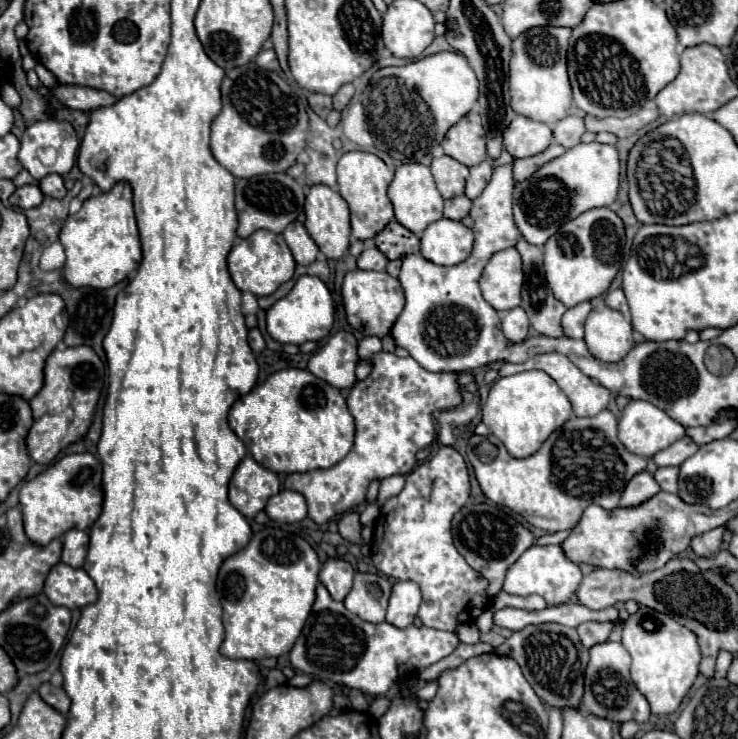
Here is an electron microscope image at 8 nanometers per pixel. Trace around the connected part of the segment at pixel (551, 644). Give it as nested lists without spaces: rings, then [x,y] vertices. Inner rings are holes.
[[[540,623],[528,625],[520,631],[514,631],[500,647],[498,653],[512,657],[538,697],[548,705],[558,709],[578,707],[584,691],[584,671],[588,665],[588,649],[580,643],[576,629],[558,625],[558,623]]]

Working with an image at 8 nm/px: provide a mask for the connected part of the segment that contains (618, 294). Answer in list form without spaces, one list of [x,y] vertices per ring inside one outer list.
[[[614,289],[614,291],[608,291],[608,295],[606,295],[606,305],[608,305],[610,309],[616,309],[616,311],[620,311],[624,317],[630,317],[630,315],[628,315],[626,297],[624,297],[622,289]]]

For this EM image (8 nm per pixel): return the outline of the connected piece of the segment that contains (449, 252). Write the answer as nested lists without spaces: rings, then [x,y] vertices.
[[[440,219],[430,223],[420,237],[420,255],[436,265],[458,265],[472,251],[474,235],[460,221]]]

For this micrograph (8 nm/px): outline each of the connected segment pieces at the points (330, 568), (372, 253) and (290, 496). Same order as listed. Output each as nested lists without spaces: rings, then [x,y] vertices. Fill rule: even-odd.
[[[338,557],[326,559],[320,569],[320,583],[324,583],[330,595],[340,601],[344,601],[344,595],[348,595],[348,591],[352,589],[352,579],[354,579],[352,565]]]
[[[368,247],[362,251],[362,255],[358,257],[358,269],[370,269],[370,271],[384,271],[388,265],[388,259],[376,249],[376,247]]]
[[[282,489],[272,499],[268,499],[266,509],[270,519],[280,523],[296,523],[306,517],[306,499],[298,491]]]

